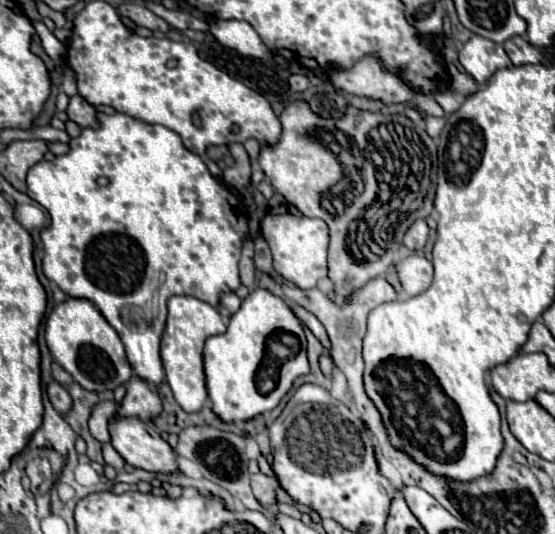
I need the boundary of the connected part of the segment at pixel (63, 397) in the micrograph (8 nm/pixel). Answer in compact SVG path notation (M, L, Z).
M54 380L54 382L48 384L46 390L48 390L48 398L50 398L50 402L52 402L52 406L56 408L58 414L70 412L70 408L72 408L72 398L70 398L70 394L68 394L66 388L62 388L62 386Z

